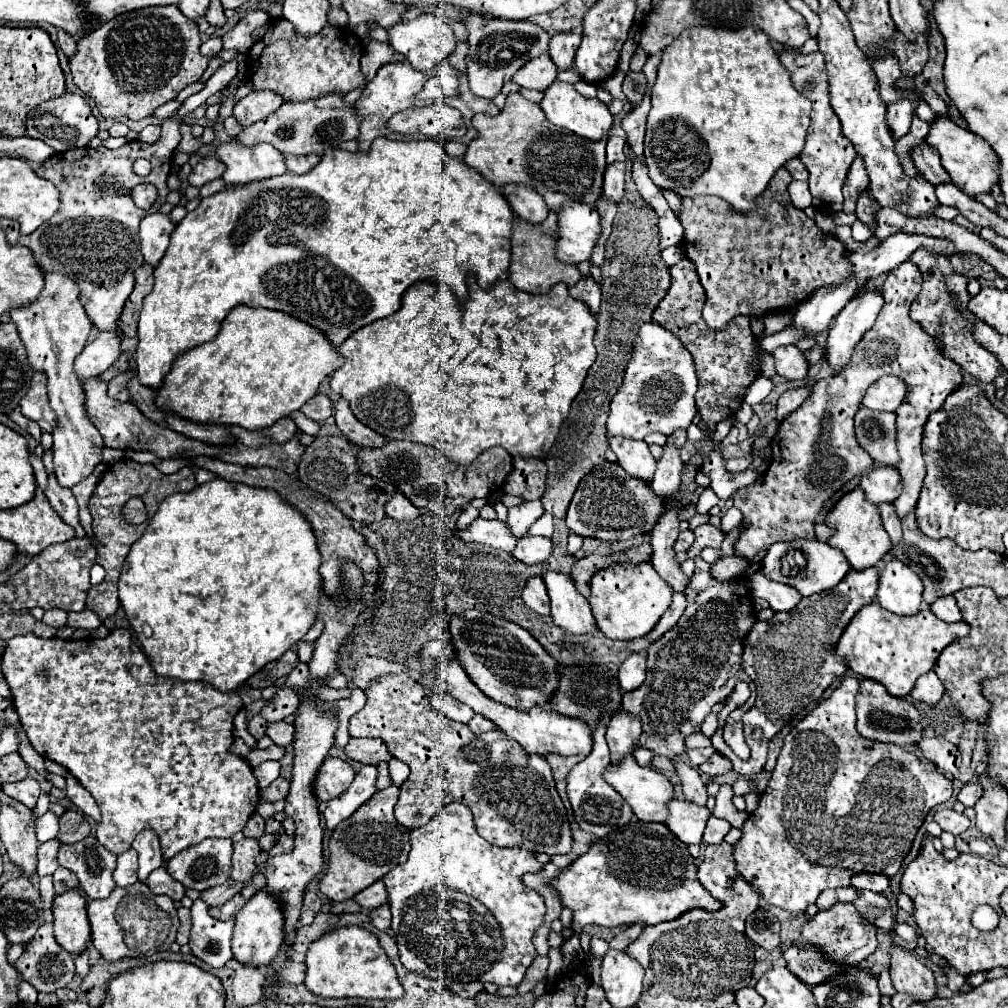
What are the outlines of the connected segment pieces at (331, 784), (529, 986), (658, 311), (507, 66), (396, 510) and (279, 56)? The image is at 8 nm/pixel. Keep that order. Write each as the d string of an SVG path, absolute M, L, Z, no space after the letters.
M326 757L322 767L316 773L316 779L312 783L314 795L318 801L330 801L338 797L352 781L354 781L354 769L350 763L334 757Z
M536 957L532 961L530 969L526 969L526 977L522 979L522 983L516 987L518 993L530 993L534 989L534 985L544 979L546 967L548 967L548 957Z
M684 257L680 263L670 267L670 289L654 309L652 321L672 331L690 351L698 375L696 391L696 407L700 413L698 425L708 435L712 435L720 421L732 417L740 409L746 389L760 375L760 359L756 335L750 329L750 317L736 317L724 331L714 333L712 329L706 329L706 323L702 321L704 299L706 299L704 287L700 285L698 273L694 265Z
M468 17L464 19L468 29L468 53L466 53L466 73L472 93L494 99L500 93L500 87L510 81L510 77L530 59L546 53L550 35L530 21L500 21L500 19L482 19Z
M396 493L396 497L392 497L392 501L390 501L390 505L386 505L386 515L396 521L412 521L420 513L404 495Z
M272 19L266 35L260 41L256 41L248 53L250 55L248 77L254 81L254 89L270 89L282 95L286 101L304 101L304 99L322 97L332 91L348 93L356 89L358 85L362 85L364 75L360 71L360 57L362 57L364 47L362 47L360 37L350 29L344 29L344 35L342 35L342 31L332 25L326 25L322 31L324 33L304 37L304 35L298 35L296 29L286 19Z

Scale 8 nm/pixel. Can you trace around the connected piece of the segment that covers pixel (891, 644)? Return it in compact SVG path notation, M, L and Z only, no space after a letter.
M868 603L846 625L842 637L836 643L836 655L844 659L848 669L852 669L856 675L882 683L894 697L906 697L914 689L916 679L934 667L942 649L952 641L966 637L968 629L970 627L964 621L940 621L930 609L912 617L900 617L882 609L878 603Z

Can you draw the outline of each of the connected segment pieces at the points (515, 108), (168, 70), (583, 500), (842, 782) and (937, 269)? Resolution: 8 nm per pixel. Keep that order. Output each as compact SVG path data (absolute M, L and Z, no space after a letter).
M520 93L506 97L506 107L496 117L476 113L472 125L478 137L468 145L464 163L482 173L496 187L508 183L532 185L554 211L566 201L582 201L596 209L602 197L602 175L606 169L606 137L600 141L582 139L568 129L550 125L540 105L524 99Z
M160 5L122 13L82 37L78 41L76 55L70 59L70 71L74 75L74 85L96 101L96 107L104 119L126 117L130 121L140 121L154 115L154 111L166 101L176 99L186 85L200 81L208 63L210 59L200 55L198 25L184 17L176 5Z
M604 461L580 481L566 515L566 525L580 537L622 541L650 533L658 523L658 517L662 517L664 513L666 503L650 489L650 483L638 477L630 477L618 463Z
M850 679L852 687L838 687L834 689L834 693L820 701L802 721L796 723L796 727L784 737L784 745L782 751L778 755L778 763L772 771L772 777L768 781L766 791L760 797L760 805L756 811L752 811L742 827L742 839L740 843L734 847L734 863L738 873L752 885L756 887L764 901L776 907L782 907L786 911L790 911L792 915L800 915L806 911L808 905L812 905L816 901L816 897L830 887L848 887L850 885L850 877L856 873L882 873L886 877L894 877L904 861L904 857L908 855L912 841L916 837L916 831L920 829L920 825L924 823L924 817L928 815L928 811L936 805L946 803L952 797L952 781L946 779L942 773L938 773L938 769L934 767L932 761L928 761L922 751L914 745L894 745L894 743L878 743L878 741L868 741L864 737L860 737L860 733L854 727L854 697L858 693L858 679Z
M914 253L914 257L910 257L910 261L920 269L922 273L922 291L920 295L912 301L912 309L910 309L910 317L912 321L920 323L920 327L934 339L942 341L944 345L944 355L948 359L952 359L954 363L958 363L960 367L964 367L970 375L974 375L976 379L980 379L982 383L990 383L998 377L1002 365L1000 361L980 343L974 341L974 317L972 313L966 309L966 303L970 299L970 293L966 289L968 285L968 277L958 275L952 265L950 259L944 257L930 257L930 253Z

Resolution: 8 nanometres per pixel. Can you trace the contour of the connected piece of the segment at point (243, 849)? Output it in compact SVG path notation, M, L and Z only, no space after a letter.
M242 839L234 843L232 853L232 879L248 883L256 873L256 857L260 853L260 845L254 839Z

